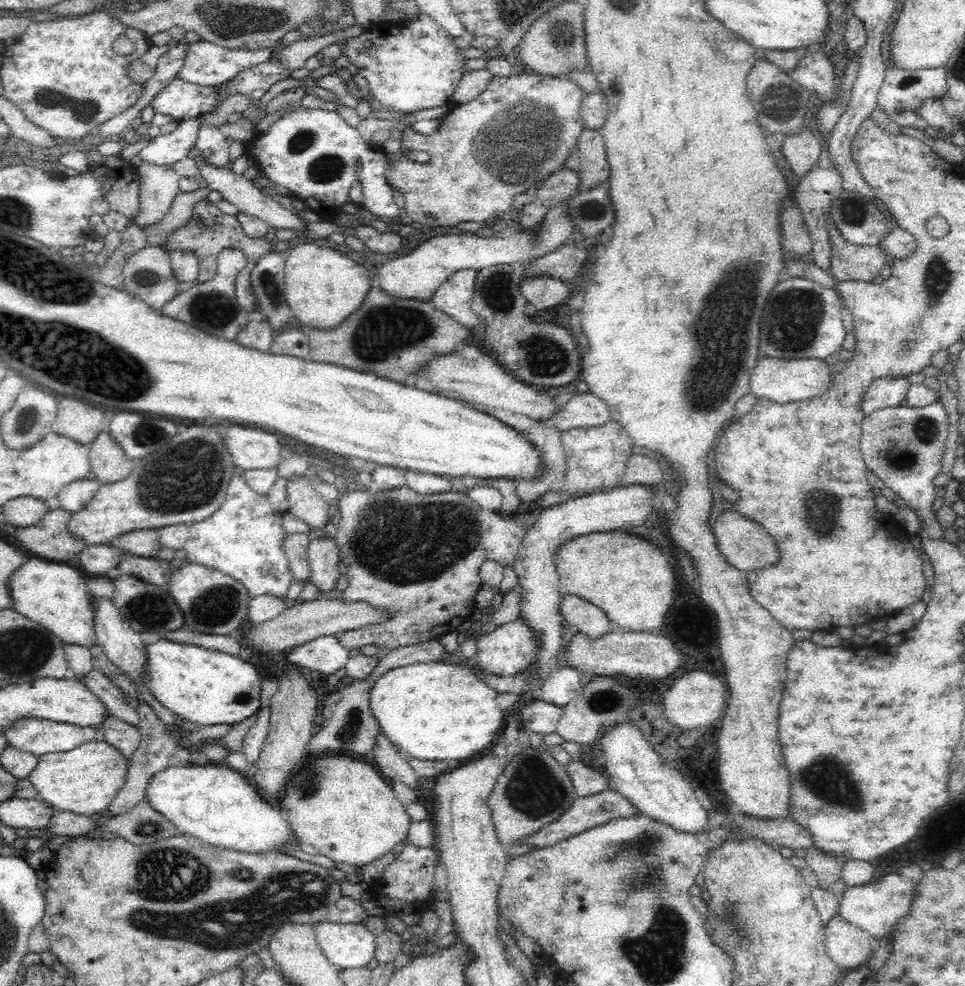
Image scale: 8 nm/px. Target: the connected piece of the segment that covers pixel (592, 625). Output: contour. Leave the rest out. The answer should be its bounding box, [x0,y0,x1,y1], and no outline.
[559,595,610,638]

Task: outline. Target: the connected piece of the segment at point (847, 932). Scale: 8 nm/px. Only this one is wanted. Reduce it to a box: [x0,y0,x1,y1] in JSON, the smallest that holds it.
[824,915,873,969]

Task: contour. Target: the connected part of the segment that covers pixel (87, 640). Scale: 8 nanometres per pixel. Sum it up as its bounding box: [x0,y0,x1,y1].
[8,558,96,647]

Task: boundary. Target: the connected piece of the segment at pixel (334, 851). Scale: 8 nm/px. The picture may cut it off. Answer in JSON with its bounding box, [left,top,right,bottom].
[282,756,411,865]

